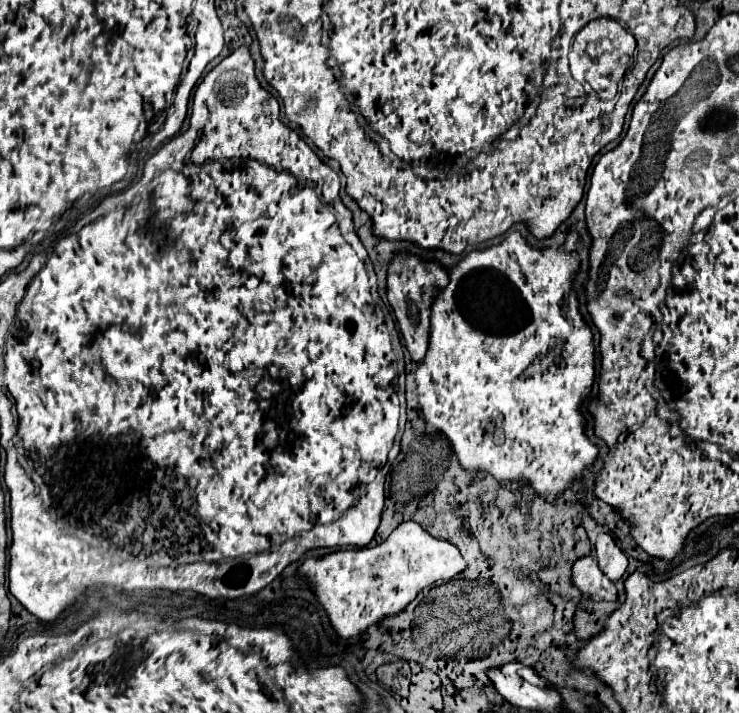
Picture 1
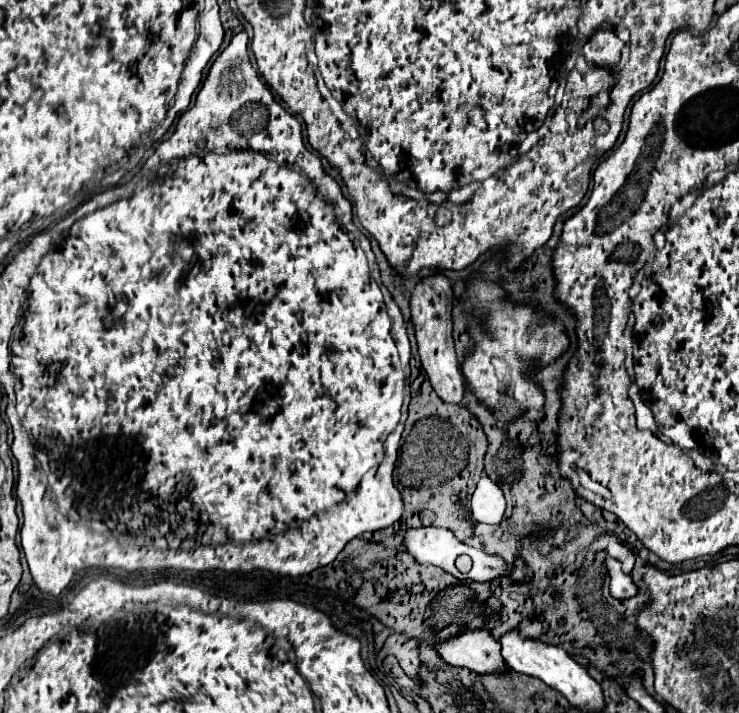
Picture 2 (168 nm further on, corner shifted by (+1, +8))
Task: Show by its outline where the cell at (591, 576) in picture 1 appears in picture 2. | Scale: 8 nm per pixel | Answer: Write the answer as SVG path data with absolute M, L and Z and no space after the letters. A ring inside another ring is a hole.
M607 557L605 559L605 567L607 567L609 579L611 579L613 597L617 597L617 599L629 599L629 597L633 597L637 593L637 587L633 585L631 577L621 571L621 563L617 559Z

